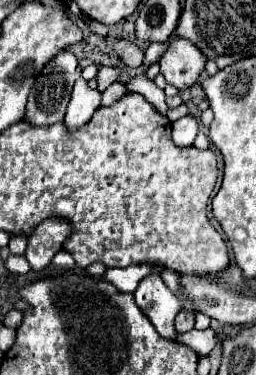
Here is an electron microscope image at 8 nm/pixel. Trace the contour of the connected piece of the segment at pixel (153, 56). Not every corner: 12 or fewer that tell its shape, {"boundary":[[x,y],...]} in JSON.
{"boundary":[[149,44],[145,52],[145,64],[157,62],[167,44]]}

